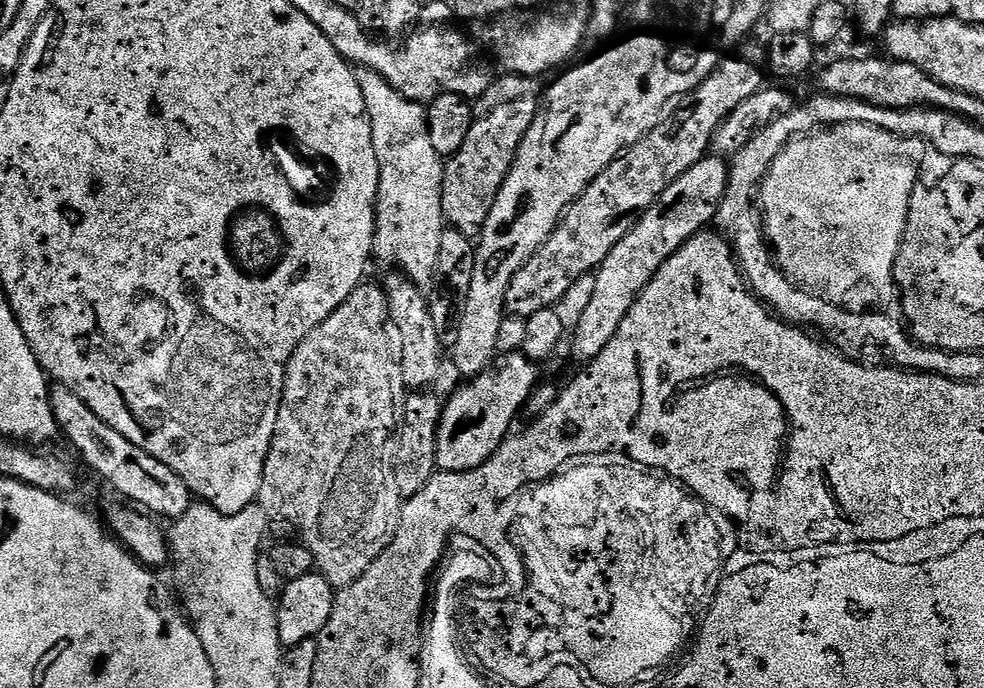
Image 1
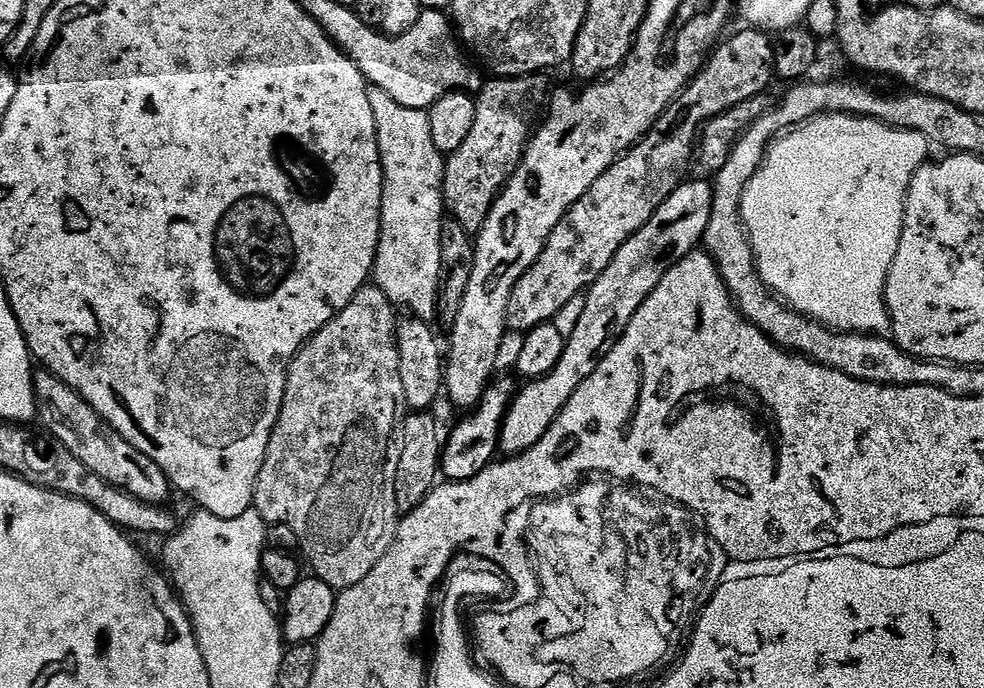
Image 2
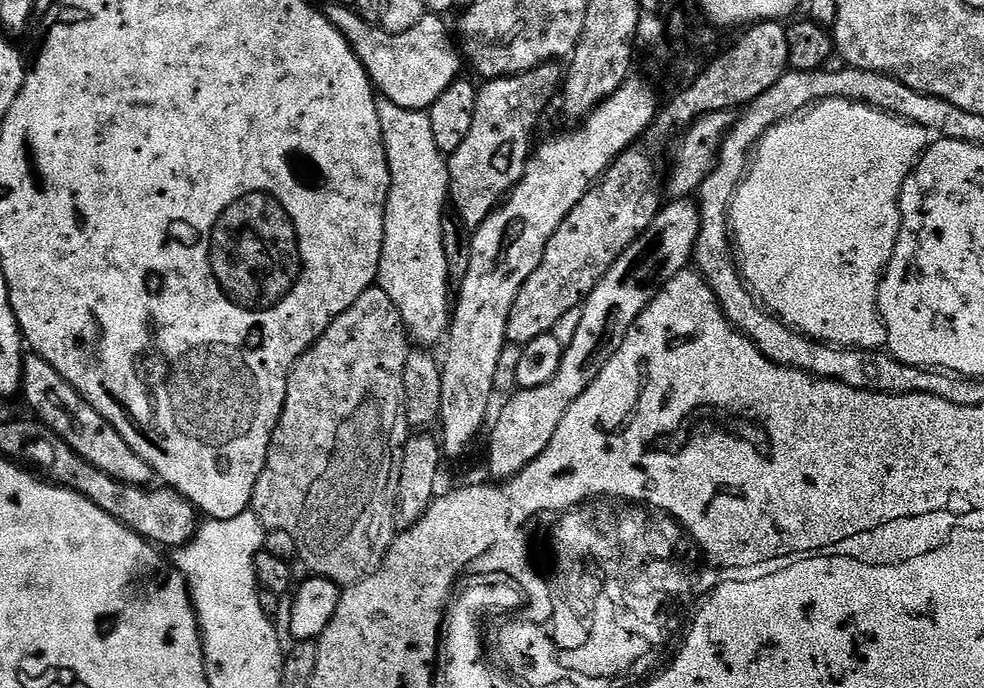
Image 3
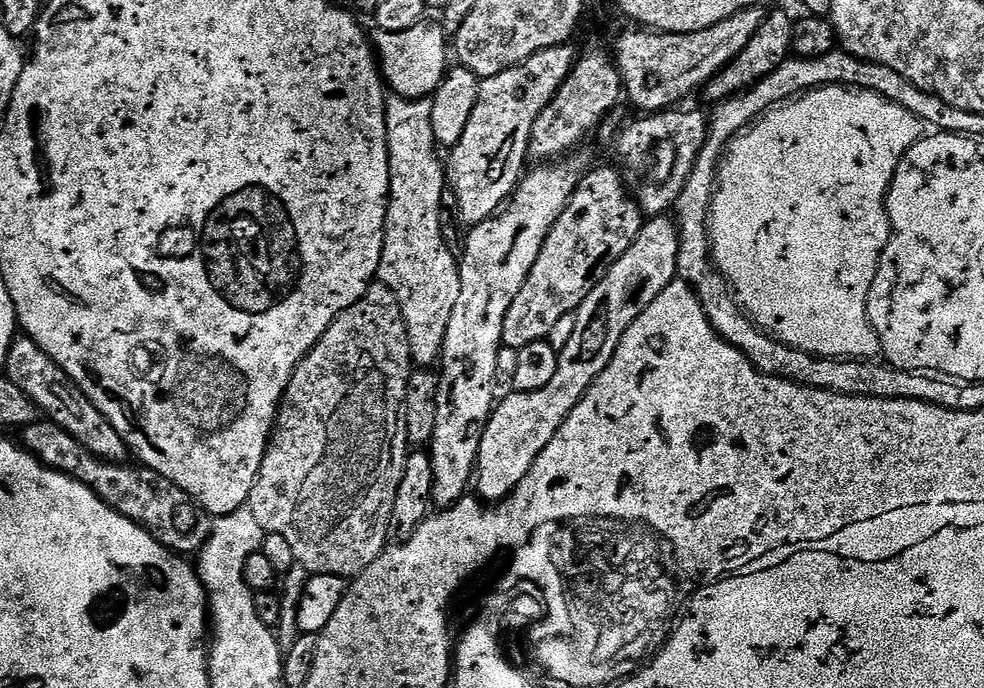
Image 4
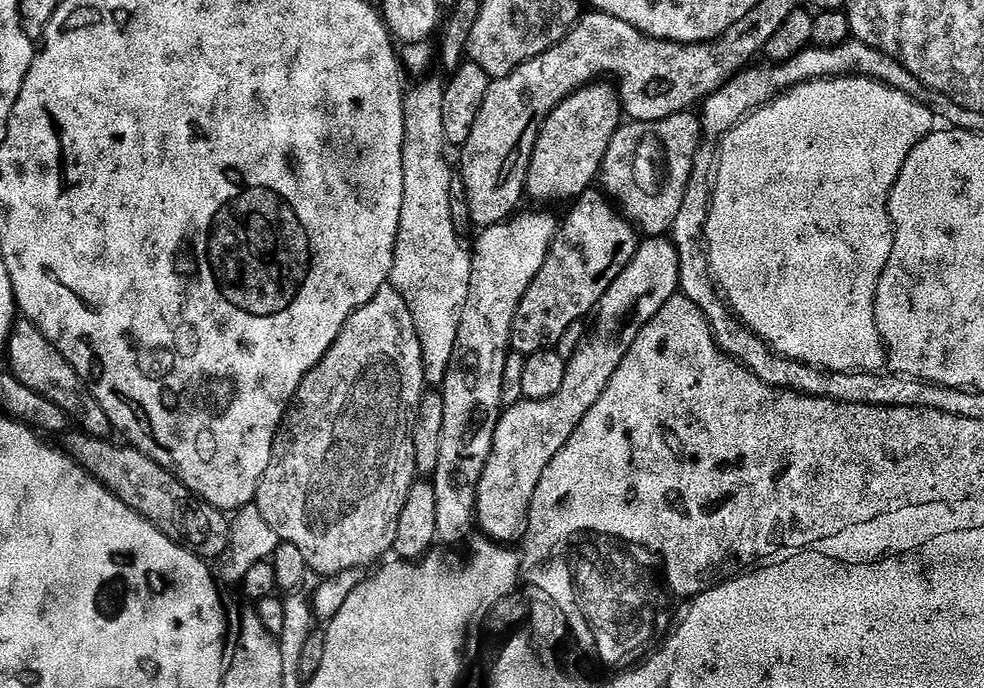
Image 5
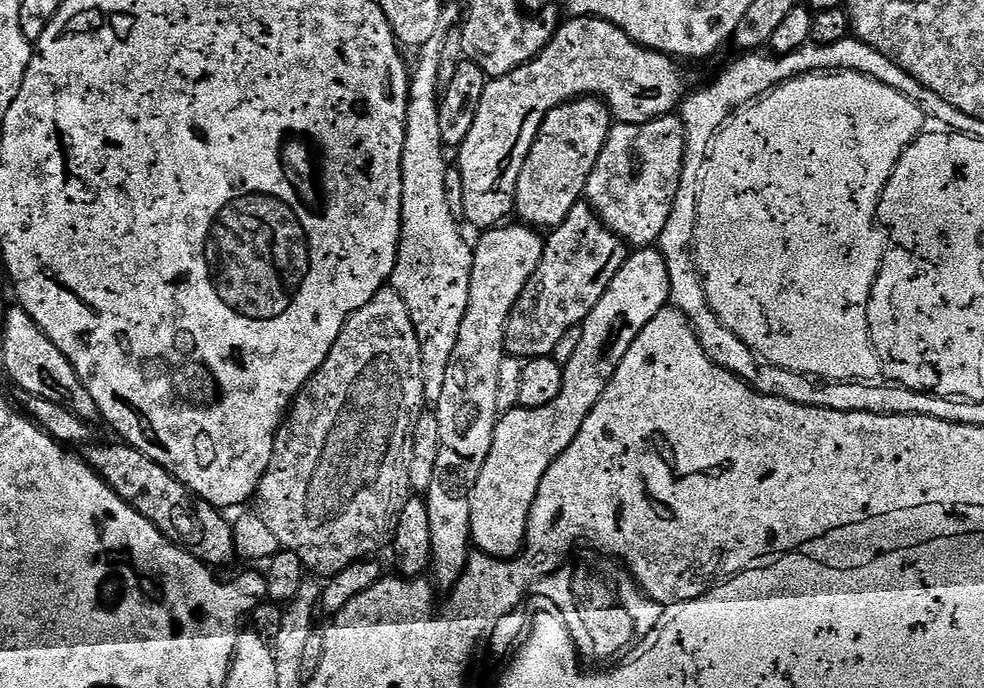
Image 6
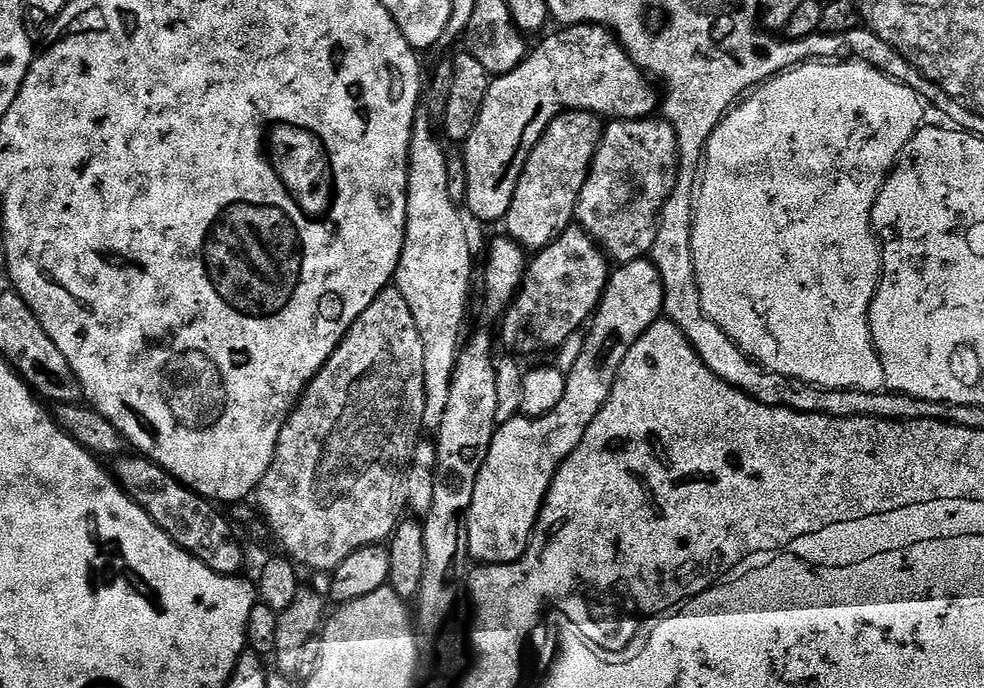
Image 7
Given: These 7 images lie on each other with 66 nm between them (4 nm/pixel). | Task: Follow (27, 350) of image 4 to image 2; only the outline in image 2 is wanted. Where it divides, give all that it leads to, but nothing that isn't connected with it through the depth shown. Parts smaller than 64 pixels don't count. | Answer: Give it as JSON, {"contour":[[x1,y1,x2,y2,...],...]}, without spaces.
{"contour":[[40,370,35,373,36,378,36,406,38,409,38,420,47,431,55,438,61,440,98,478,102,478,107,484,128,492,134,498,138,498,147,504,165,503,170,485,168,476,142,450,138,450,122,434,118,434,106,423,96,411,82,399,72,387,62,382,52,372]]}

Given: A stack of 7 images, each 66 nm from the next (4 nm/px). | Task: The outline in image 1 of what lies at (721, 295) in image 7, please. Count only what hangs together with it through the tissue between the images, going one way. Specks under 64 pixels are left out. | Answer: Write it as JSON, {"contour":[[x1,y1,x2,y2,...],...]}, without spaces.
{"contour":[[865,124,829,126,811,134,805,134,786,145,778,154,776,161,770,166,768,176,761,184,758,193,758,204,762,209,762,219,764,221,764,235,771,247,777,268,780,268,789,280,794,281,795,284,807,288,809,292,815,292,817,296,826,298,831,304,837,304,839,308,847,308,850,312,867,312,879,309,884,296,890,295,892,288,894,292,896,259,904,241,910,202,918,188,918,185,916,185,916,171,924,164,924,152,926,153,926,145,922,140,895,136,881,128,866,126]]}

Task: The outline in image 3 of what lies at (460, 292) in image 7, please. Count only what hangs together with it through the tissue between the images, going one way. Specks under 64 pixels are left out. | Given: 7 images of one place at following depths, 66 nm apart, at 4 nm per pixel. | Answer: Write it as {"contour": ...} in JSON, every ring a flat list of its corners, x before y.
{"contour":[[389,107,382,119,382,132,392,185,384,211,384,245,376,275,378,287,398,306,413,341,436,344,440,340,441,343,447,337,454,308,453,297,448,297,448,252,444,249,444,204,446,208,450,200,448,162,445,153,438,150,427,111]]}

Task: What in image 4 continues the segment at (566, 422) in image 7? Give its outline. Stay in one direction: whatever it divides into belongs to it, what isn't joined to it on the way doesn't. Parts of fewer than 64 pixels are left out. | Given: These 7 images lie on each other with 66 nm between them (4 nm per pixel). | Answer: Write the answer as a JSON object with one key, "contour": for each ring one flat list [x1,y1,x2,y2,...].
{"contour":[[662,215,649,219,644,229,638,234,638,238,630,246,630,250,626,250,626,254,618,258,610,274,606,274,606,278,602,278,602,282,594,286,591,294,580,303,575,313,574,334,570,342,559,349,560,361,553,381,544,386,542,390,516,391,493,407,492,417,489,418,486,430,482,434,478,475,474,480,474,488,480,491,478,496,481,501,507,500,514,489,526,478,526,474,530,474,538,454,542,454,542,450,550,446,562,422,566,422,566,418,574,410,574,406,578,406,580,399,588,393,592,383,604,373,606,366,610,366,626,330,630,330,630,326,634,326,634,322,644,313,646,306,650,306,650,302,654,302,654,298,658,298,658,294,662,294,662,290,666,290,666,286,670,286,670,282,677,279,680,230,675,219,668,219,672,218]]}

